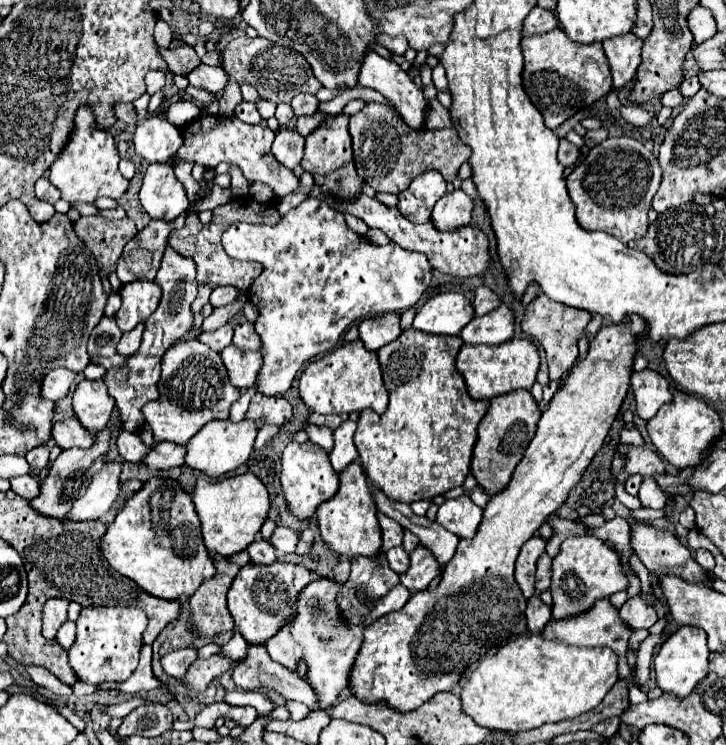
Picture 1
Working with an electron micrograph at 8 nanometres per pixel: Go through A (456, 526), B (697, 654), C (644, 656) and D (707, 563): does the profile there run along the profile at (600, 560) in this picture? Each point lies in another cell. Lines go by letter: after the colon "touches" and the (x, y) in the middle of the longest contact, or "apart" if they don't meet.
A: apart
B: apart
C: apart
D: apart

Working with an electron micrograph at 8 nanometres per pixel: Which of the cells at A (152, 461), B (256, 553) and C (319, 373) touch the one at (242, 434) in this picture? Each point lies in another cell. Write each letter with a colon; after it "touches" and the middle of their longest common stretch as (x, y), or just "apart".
A: touches (184, 454)
B: apart
C: apart

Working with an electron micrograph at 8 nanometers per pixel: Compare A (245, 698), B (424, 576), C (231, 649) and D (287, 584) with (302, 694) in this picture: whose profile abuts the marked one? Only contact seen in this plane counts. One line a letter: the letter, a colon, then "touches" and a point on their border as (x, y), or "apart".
A: touches (248, 690)
B: apart
C: touches (245, 655)
D: touches (256, 644)

